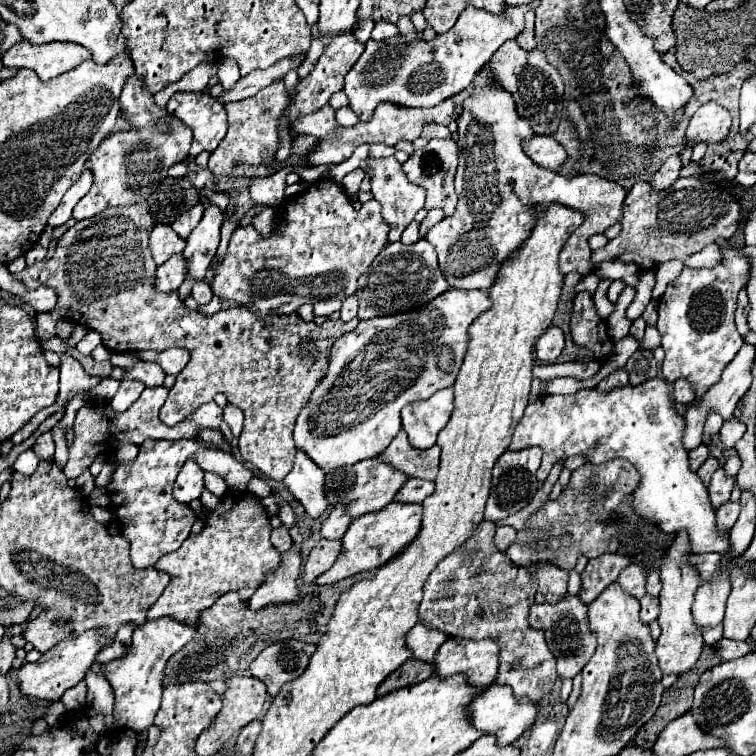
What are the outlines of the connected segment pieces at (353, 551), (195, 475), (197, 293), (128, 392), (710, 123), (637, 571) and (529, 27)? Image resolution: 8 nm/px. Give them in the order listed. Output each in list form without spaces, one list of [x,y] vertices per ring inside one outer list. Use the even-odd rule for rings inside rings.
[[[388,504],[382,508],[382,512],[370,512],[366,516],[360,516],[352,520],[346,534],[342,536],[342,556],[332,564],[328,572],[318,576],[316,584],[334,584],[342,578],[354,576],[364,570],[376,570],[380,564],[386,564],[386,560],[394,558],[408,542],[412,542],[420,530],[422,522],[422,506],[420,504]]]
[[[188,460],[188,462],[182,466],[182,470],[180,470],[178,478],[176,478],[174,498],[176,498],[178,502],[188,504],[188,502],[200,498],[202,490],[204,490],[204,470],[202,470],[196,462]]]
[[[202,280],[202,282],[196,282],[194,288],[192,288],[192,298],[198,302],[198,304],[208,304],[212,300],[212,290],[210,286]]]
[[[126,380],[126,382],[122,382],[120,388],[118,388],[118,394],[110,400],[110,408],[112,408],[114,412],[124,412],[126,408],[130,408],[132,402],[138,400],[138,396],[140,396],[140,392],[142,392],[144,388],[146,388],[146,386],[144,386],[142,382],[136,382],[136,380]]]
[[[704,102],[692,116],[686,130],[686,138],[690,140],[690,144],[720,142],[726,138],[730,124],[732,118],[726,108],[722,108],[718,102]]]
[[[630,566],[626,568],[624,572],[620,572],[618,576],[618,586],[624,586],[624,592],[634,596],[634,598],[642,598],[646,594],[644,590],[644,584],[646,584],[646,576],[644,576],[644,570],[642,568],[636,568],[636,566]]]
[[[534,12],[526,14],[526,28],[516,36],[516,40],[518,40],[520,48],[524,48],[524,50],[532,50],[536,46],[536,42],[534,42]]]

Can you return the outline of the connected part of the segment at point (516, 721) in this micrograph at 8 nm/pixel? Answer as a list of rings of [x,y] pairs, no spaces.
[[[492,684],[484,692],[472,698],[472,702],[464,708],[466,716],[472,720],[472,726],[484,734],[494,734],[498,744],[512,744],[536,718],[536,704],[530,700],[516,700],[512,696],[510,686]]]

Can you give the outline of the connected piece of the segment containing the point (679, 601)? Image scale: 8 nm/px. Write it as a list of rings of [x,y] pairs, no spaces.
[[[684,532],[676,534],[676,540],[672,542],[666,562],[660,566],[660,578],[662,578],[662,592],[660,592],[660,614],[658,614],[658,624],[662,628],[662,634],[656,642],[656,656],[658,656],[658,664],[662,668],[662,674],[684,674],[686,670],[690,670],[696,660],[700,658],[704,640],[700,630],[694,626],[690,608],[694,602],[694,594],[700,586],[698,574],[694,570],[694,566],[686,560],[686,554],[692,554],[690,546],[688,546],[688,538]]]

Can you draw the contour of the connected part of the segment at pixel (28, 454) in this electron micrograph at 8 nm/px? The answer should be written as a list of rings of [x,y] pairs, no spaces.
[[[30,448],[30,450],[22,452],[22,454],[16,458],[14,468],[16,468],[16,470],[20,470],[20,468],[36,468],[36,466],[38,466],[38,462],[40,462],[40,458],[38,458],[38,456],[36,456],[36,452]]]

